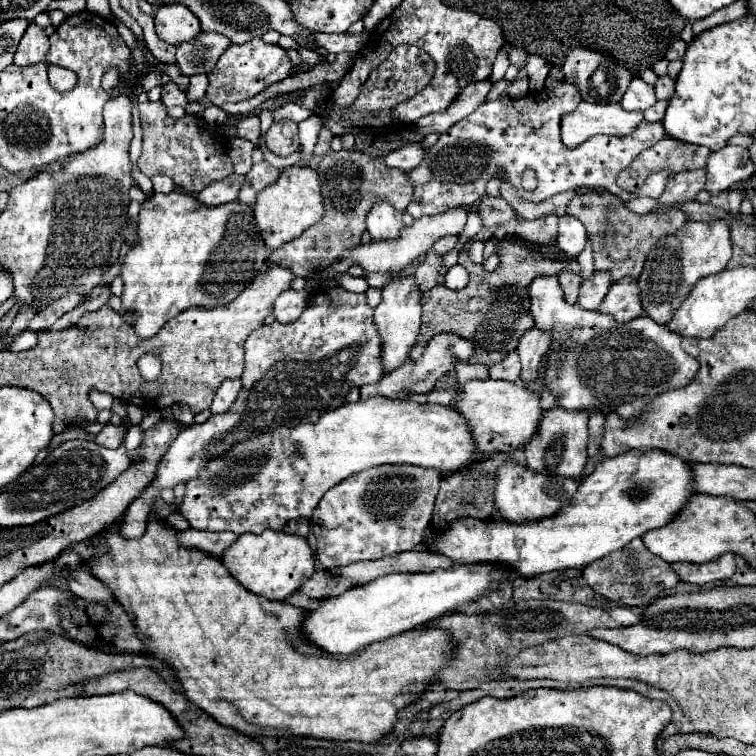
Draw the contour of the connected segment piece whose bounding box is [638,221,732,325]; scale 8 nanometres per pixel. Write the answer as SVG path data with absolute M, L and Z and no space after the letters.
M688 221L674 235L662 237L650 251L644 271L638 279L644 315L652 317L660 325L666 325L672 319L676 307L680 307L680 303L688 297L694 283L702 277L720 273L730 261L730 257L732 257L732 241L728 223Z

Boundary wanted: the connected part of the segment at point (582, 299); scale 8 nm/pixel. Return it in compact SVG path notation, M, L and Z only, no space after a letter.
M594 271L588 279L584 279L584 283L580 287L578 305L584 309L598 309L598 305L606 297L610 285L612 285L612 277L608 275L608 271L606 273Z

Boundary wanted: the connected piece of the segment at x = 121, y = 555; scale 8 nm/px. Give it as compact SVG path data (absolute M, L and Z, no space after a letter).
M152 513L152 519L148 519L148 531L144 531L144 535L140 539L120 539L120 535L108 535L108 555L102 555L100 559L92 559L92 563L86 563L90 567L90 573L94 577L98 577L114 595L114 599L124 607L124 611L128 613L128 617L132 619L132 623L138 629L138 637L142 639L142 643L148 647L148 653L162 659L168 667L172 667L176 679L180 681L184 695L198 705L200 709L204 709L208 715L212 715L218 723L222 723L222 713L224 713L224 705L222 701L228 701L238 713L232 713L230 717L224 717L224 723L228 727L234 727L236 731L250 735L250 729L256 735L268 735L268 737L314 737L314 739L332 739L332 741L364 741L364 743L376 743L382 735L386 735L398 721L398 711L408 707L410 703L414 703L428 685L434 683L434 675L442 669L444 663L448 663L452 659L452 637L442 631L442 629L422 629L422 631L406 631L404 635L396 635L390 637L386 641L380 643L372 643L360 651L356 651L354 655L346 657L328 657L322 651L318 651L316 647L308 645L302 641L298 629L302 625L304 619L304 611L298 607L288 605L286 601L268 601L264 597L256 597L254 593L246 591L224 567L224 563L214 557L208 555L204 551L198 549L188 549L182 547L176 539L178 531L174 527L170 527L164 519L160 519L158 513Z

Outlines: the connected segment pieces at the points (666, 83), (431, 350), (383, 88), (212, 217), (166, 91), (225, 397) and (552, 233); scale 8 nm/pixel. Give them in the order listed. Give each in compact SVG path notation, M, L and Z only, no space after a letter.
M668 75L658 77L654 89L656 89L656 97L658 97L658 99L666 99L666 101L668 101L668 99L674 95L674 81L672 81Z
M438 333L430 339L430 343L426 345L426 349L424 349L424 353L418 361L408 359L408 363L404 363L404 367L398 367L398 369L386 373L378 383L362 387L360 389L360 399L368 399L368 397L376 397L376 395L382 395L382 397L388 397L388 399L408 399L414 393L432 393L436 381L444 373L448 373L454 363L468 361L472 357L472 353L474 353L474 343L472 341L462 339L458 335L452 335L452 333Z
M398 45L390 53L390 57L370 73L354 107L360 111L372 111L372 113L378 113L382 109L392 109L398 103L414 97L420 89L424 89L430 83L432 73L434 73L434 61L430 59L428 53L420 51L420 47L414 47L414 45Z
M156 193L140 209L138 233L140 243L132 247L122 261L122 305L138 317L134 329L142 339L156 335L160 327L164 327L164 323L176 317L178 311L184 311L194 305L212 307L230 303L258 275L260 267L266 263L268 257L268 249L256 229L252 207L242 205L238 201L204 207L202 203L196 203L194 195L188 193Z
M168 81L162 85L162 101L166 103L166 107L174 107L174 105L186 107L186 103L188 103L186 95L178 89L178 85L174 81Z
M236 377L236 379L226 379L220 389L216 391L216 397L210 405L212 413L224 413L230 409L230 405L236 401L238 393L242 389L242 377Z
M548 215L540 217L536 221L520 221L516 225L516 235L530 241L530 243L554 243L556 241L556 231L558 231L558 217Z

